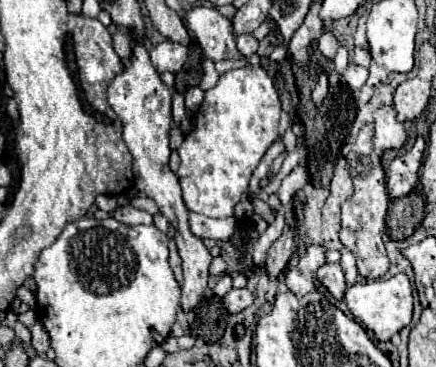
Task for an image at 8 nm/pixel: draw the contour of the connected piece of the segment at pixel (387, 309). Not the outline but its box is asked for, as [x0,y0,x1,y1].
[344,273,412,341]

